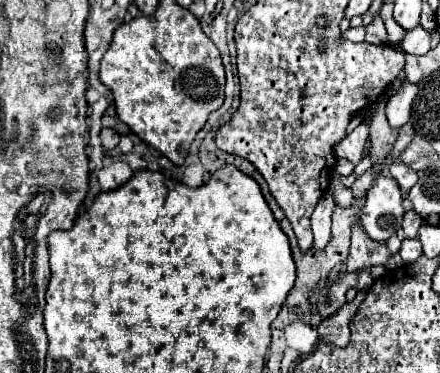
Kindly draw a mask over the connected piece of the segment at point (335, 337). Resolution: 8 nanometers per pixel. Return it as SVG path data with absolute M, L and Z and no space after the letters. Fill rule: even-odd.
M359 290L357 296L351 302L347 302L335 316L323 320L319 324L319 340L325 340L333 346L345 346L349 342L349 322L363 300L365 300L365 292Z

